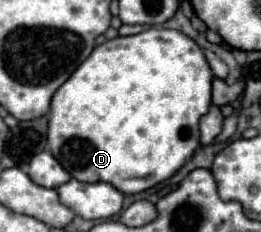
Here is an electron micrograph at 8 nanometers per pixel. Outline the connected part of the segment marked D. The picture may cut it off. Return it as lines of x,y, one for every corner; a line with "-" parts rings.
150,27
150,29
144,29
138,35
132,35
132,37
116,37
116,39
110,39
110,41
98,45
92,51
92,55
54,93
50,115
48,115
48,129
50,129
48,145
50,145
50,151
60,161
60,165
74,179
78,179
82,183
106,181
106,183
114,185
118,191
122,191
122,193
140,193
140,191
146,191
146,189
150,189
150,187
154,187
154,185
170,179
180,167
184,167
184,163
192,157
192,153
200,145
198,121
200,121
202,115
206,115
206,109
210,109
210,105
212,105
212,79
214,79
214,73
212,73
212,69
210,69
210,65
208,65
208,61
204,57
204,51
196,45
194,39
190,39
182,31

